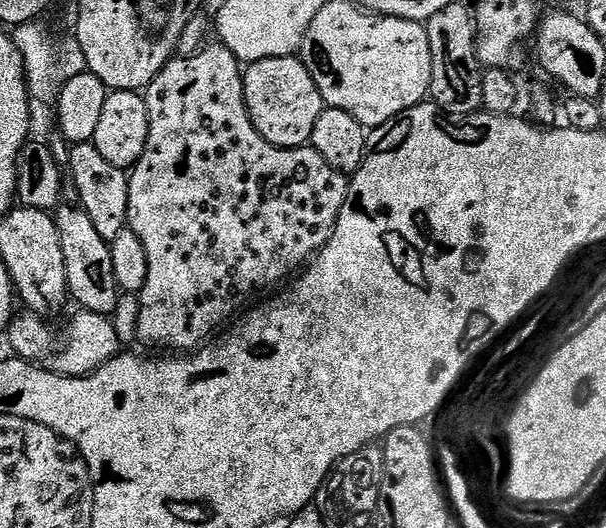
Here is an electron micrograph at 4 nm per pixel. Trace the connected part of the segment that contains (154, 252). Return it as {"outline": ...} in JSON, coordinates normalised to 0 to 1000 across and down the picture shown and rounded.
{"outline":[[[340,85],[325,104],[314,110],[287,108],[285,116],[277,117],[262,136],[262,144],[256,144],[256,152],[249,152],[249,159],[239,165],[236,184],[243,197],[246,229],[243,280],[236,280],[236,295],[216,316],[213,330],[210,422],[211,434],[219,436],[229,455],[236,455],[236,470],[243,470],[243,538],[229,559],[233,589],[226,595],[226,633],[252,655],[267,655],[272,661],[267,665],[272,667],[318,667],[340,653],[353,638],[351,625],[363,627],[396,580],[409,581],[416,557],[424,557],[455,534],[469,536],[475,519],[488,521],[536,468],[559,417],[559,402],[566,402],[566,386],[576,362],[576,337],[563,324],[546,318],[540,303],[533,303],[533,295],[526,295],[526,288],[520,288],[508,275],[493,277],[487,284],[469,284],[427,258],[408,212],[399,119],[368,85]]]}

